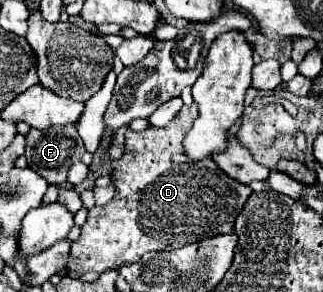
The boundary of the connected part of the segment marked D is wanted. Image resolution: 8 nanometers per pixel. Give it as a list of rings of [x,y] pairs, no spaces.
[[[190,104],[182,106],[176,118],[164,128],[126,132],[124,156],[112,162],[110,172],[116,194],[106,206],[94,206],[88,212],[88,218],[80,228],[80,238],[70,246],[68,270],[78,274],[94,270],[102,274],[138,262],[146,252],[176,250],[234,230],[234,220],[252,194],[252,188],[226,178],[212,158],[190,162],[190,158],[182,154],[182,138],[196,116],[198,106]]]

